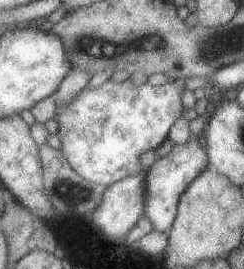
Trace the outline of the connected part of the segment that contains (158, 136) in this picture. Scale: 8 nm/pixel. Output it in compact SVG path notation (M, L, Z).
M124 77L121 81L107 80L97 88L85 88L69 105L58 107L62 149L75 171L90 183L107 187L136 174L147 174L147 153L161 147L182 118L185 90L180 81L162 86L150 82L138 85Z

